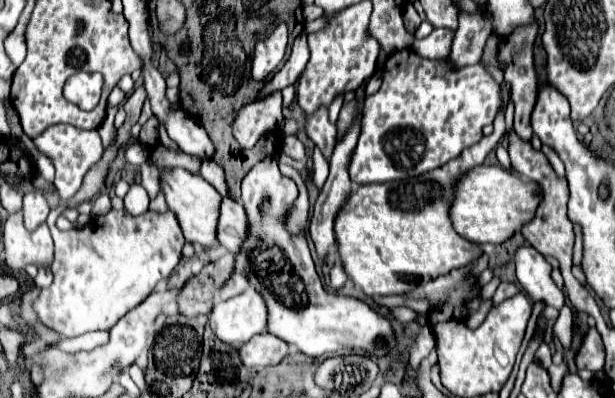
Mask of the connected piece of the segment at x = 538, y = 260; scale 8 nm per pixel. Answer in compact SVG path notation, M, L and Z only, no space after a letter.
M520 247L516 251L516 277L534 303L542 301L554 309L564 307L564 295L552 279L552 265L536 249Z

